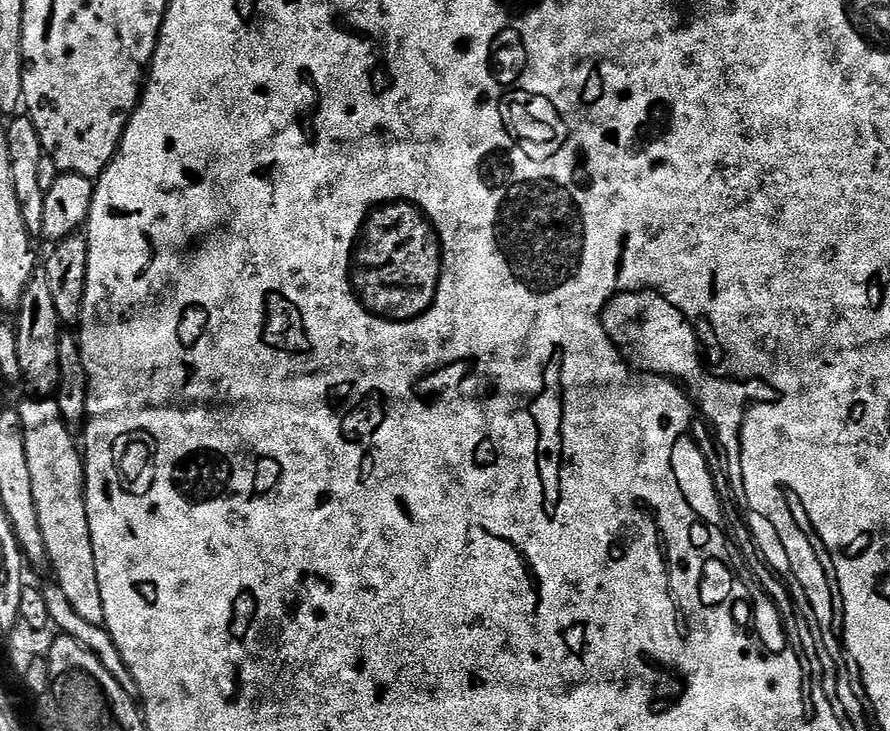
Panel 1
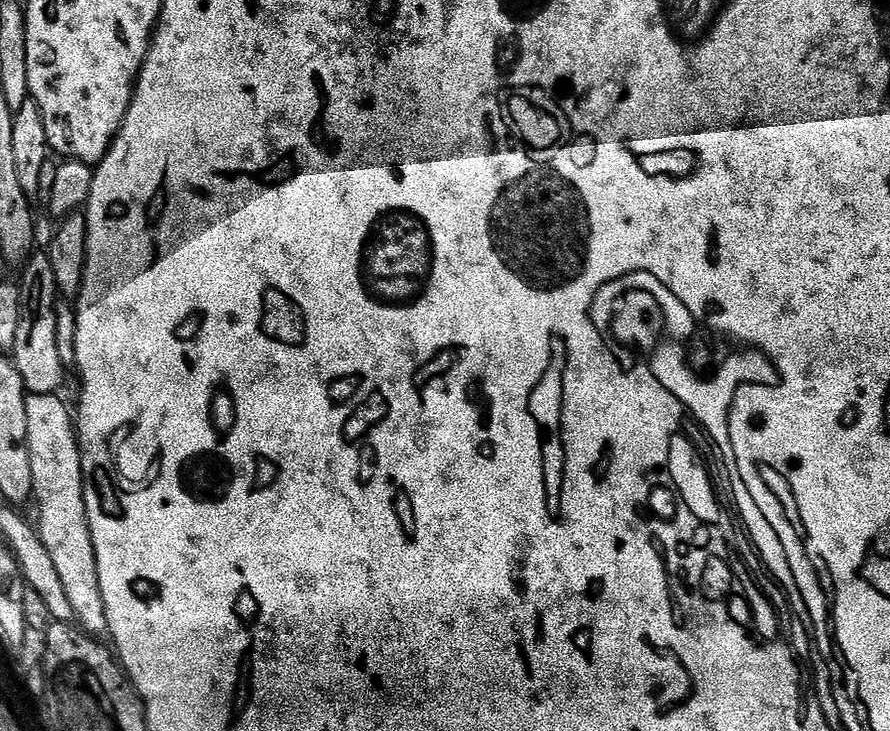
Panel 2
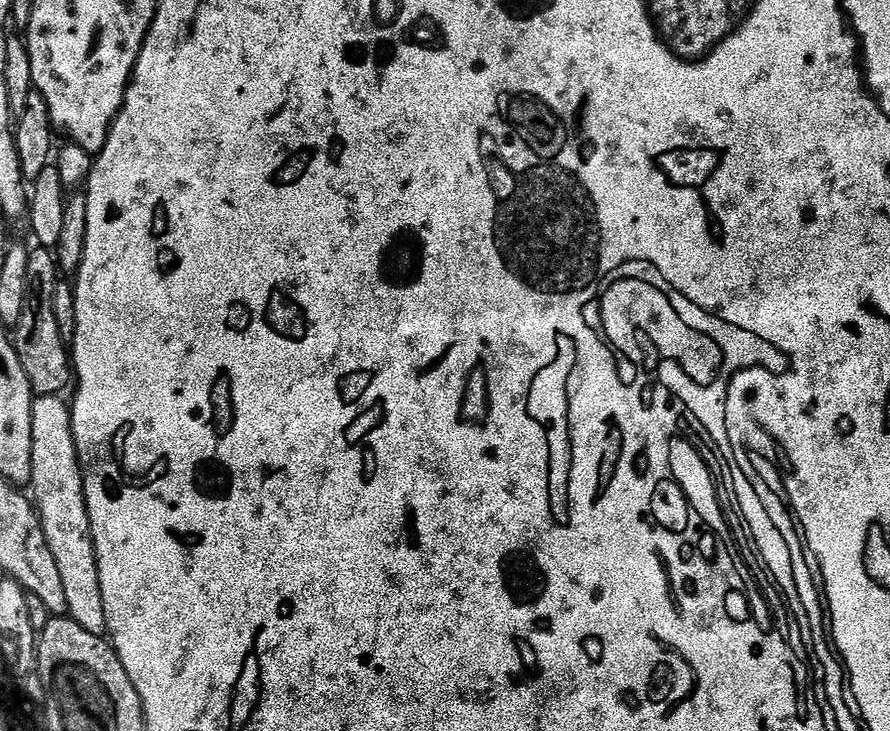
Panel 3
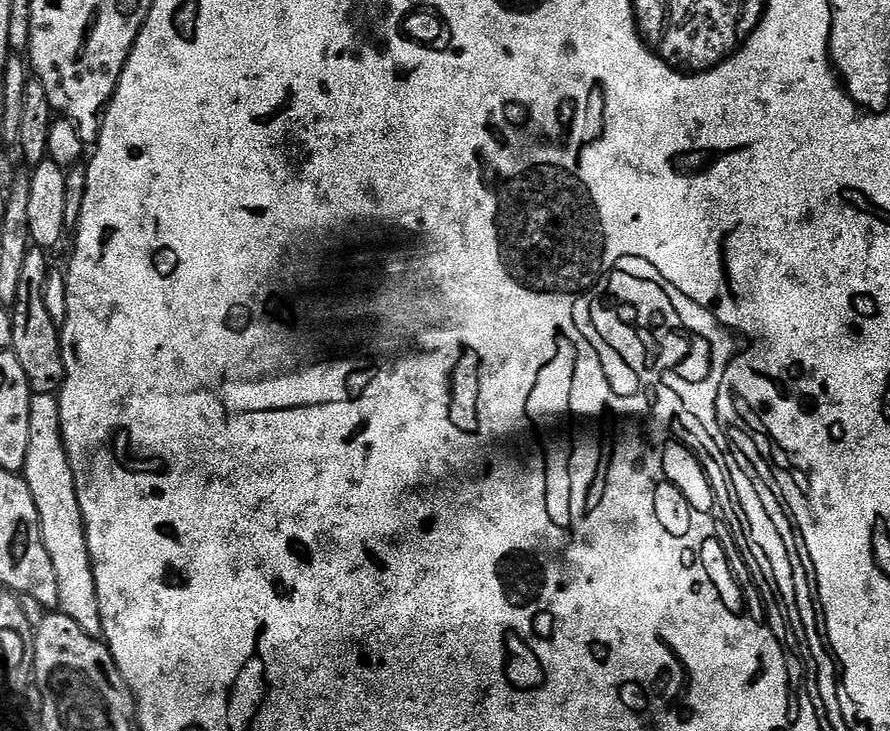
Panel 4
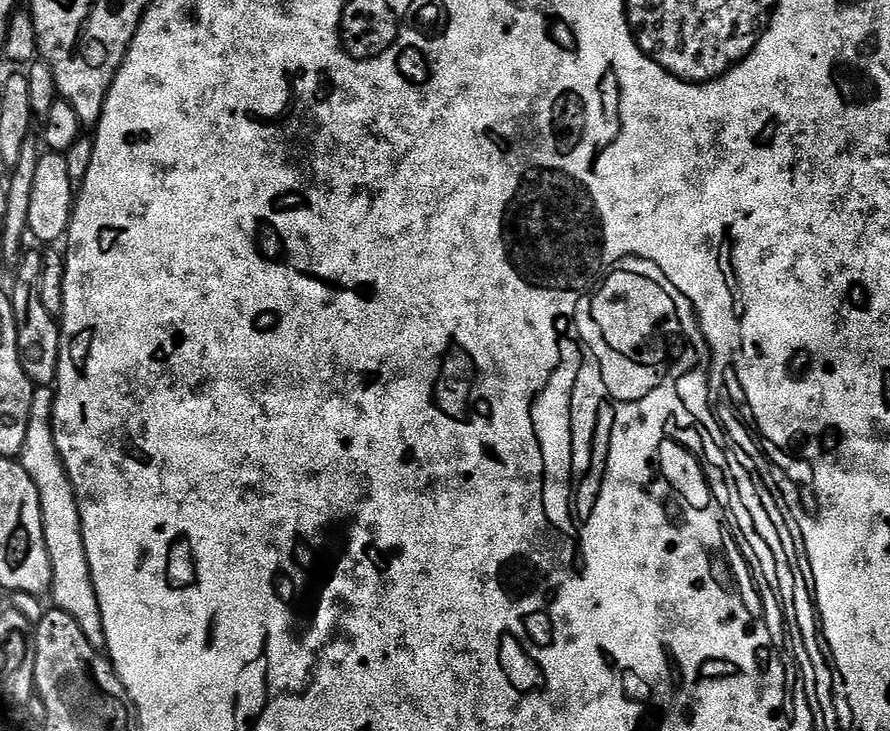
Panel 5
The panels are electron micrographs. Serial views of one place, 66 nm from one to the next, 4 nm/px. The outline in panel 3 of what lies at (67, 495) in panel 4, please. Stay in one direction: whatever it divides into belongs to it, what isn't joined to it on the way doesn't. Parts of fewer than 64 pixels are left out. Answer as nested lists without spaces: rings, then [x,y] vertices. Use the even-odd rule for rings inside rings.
[[[63,395],[37,396],[34,402],[34,470],[30,492],[33,492],[34,507],[40,513],[40,525],[46,534],[50,554],[54,554],[54,562],[58,562],[58,574],[62,574],[67,615],[78,622],[82,630],[104,636],[108,623],[98,578],[96,547],[92,541],[84,479],[80,473],[80,459],[72,433],[72,409],[69,401],[64,399]]]

